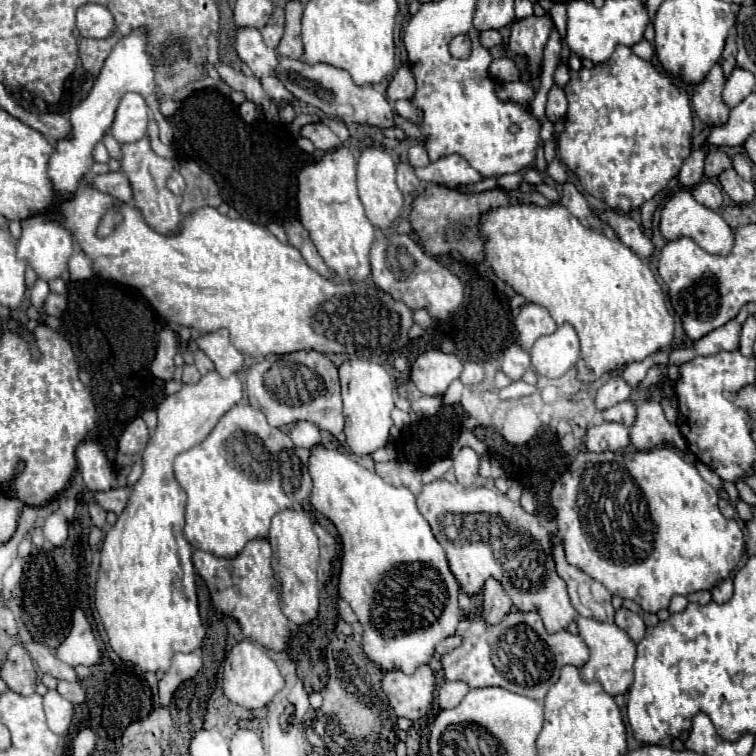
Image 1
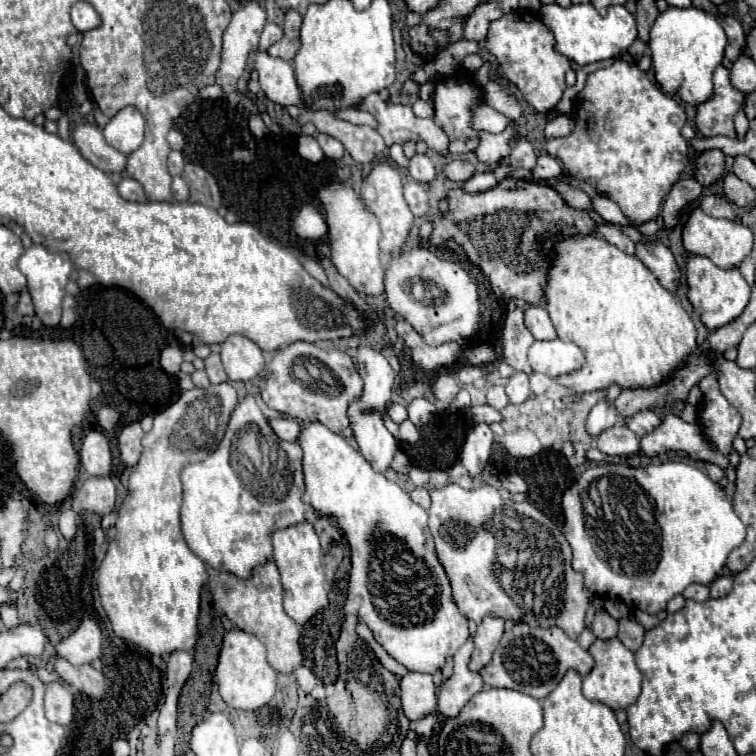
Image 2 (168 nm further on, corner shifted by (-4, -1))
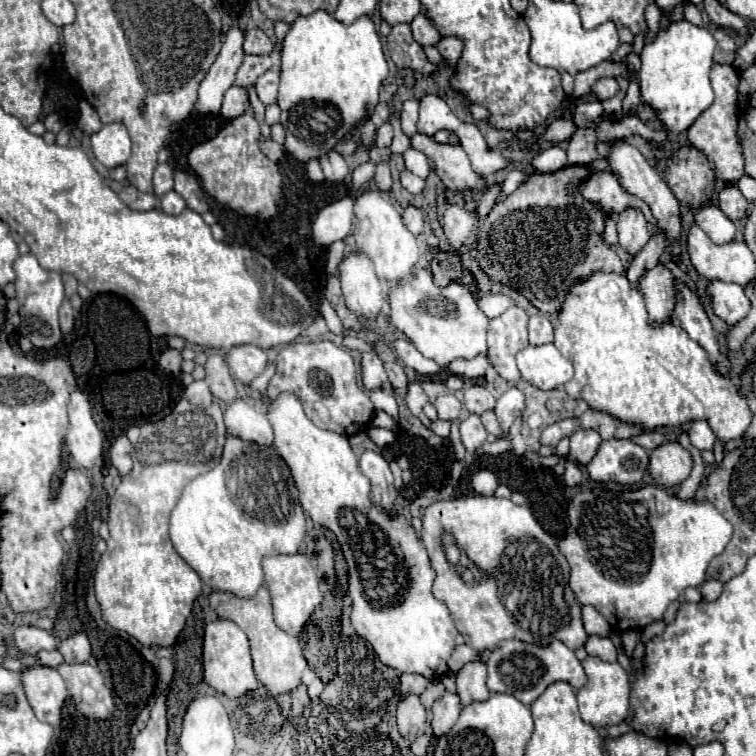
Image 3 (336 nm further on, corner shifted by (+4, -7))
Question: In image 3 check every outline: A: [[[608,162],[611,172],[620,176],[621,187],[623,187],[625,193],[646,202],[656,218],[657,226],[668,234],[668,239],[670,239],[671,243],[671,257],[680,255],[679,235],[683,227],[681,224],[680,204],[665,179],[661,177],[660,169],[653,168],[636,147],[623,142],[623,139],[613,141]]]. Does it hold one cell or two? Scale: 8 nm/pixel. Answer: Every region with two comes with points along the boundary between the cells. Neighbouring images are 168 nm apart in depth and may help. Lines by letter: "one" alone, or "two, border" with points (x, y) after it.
A: one

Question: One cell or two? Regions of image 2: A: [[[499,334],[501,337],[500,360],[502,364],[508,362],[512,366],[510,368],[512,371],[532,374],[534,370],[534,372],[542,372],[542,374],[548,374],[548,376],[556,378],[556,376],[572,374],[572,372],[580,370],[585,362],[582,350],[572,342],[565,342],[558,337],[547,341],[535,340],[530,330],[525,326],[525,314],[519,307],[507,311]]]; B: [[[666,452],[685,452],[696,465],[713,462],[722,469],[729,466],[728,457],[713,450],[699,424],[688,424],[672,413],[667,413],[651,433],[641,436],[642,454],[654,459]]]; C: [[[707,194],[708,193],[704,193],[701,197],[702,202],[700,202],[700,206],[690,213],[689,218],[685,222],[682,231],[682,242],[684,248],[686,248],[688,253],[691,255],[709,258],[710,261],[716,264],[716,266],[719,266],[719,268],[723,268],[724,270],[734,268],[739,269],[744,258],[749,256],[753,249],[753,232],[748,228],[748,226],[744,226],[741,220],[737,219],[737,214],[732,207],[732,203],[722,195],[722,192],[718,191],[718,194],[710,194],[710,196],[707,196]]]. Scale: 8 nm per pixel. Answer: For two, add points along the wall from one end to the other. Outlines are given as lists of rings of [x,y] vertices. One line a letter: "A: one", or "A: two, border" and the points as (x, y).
A: two, border (535, 340), (526, 352), (526, 357), (532, 370)
B: one
C: two, border (698, 207), (713, 217), (737, 220)

